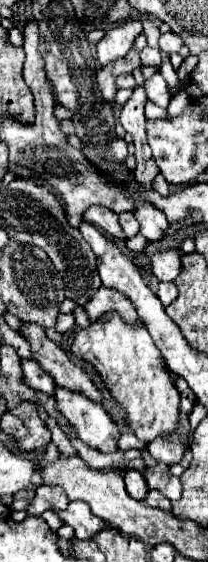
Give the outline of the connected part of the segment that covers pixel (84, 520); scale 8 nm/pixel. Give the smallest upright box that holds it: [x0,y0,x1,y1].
[56,502,116,540]

